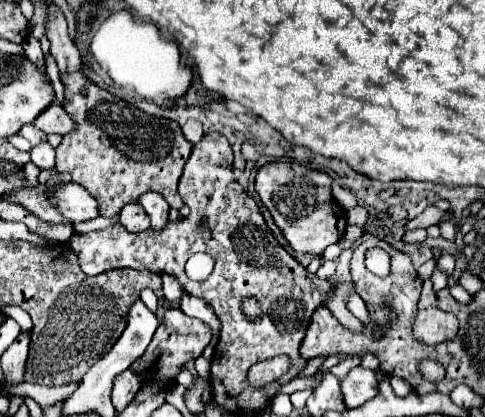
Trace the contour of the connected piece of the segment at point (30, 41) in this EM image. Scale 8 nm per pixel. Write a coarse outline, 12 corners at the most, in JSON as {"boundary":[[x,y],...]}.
{"boundary":[[28,35],[22,43],[26,53],[44,69],[44,53],[40,41]]}

